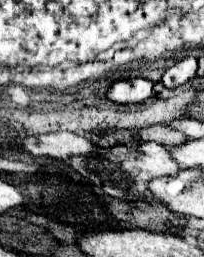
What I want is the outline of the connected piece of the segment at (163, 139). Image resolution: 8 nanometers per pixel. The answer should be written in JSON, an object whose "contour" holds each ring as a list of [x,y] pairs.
{"contour":[[[152,125],[152,127],[146,127],[146,129],[140,129],[138,131],[140,139],[142,141],[156,141],[160,145],[166,145],[166,147],[176,147],[176,145],[182,145],[184,141],[188,141],[188,137],[172,127],[166,127],[166,125]]]}

